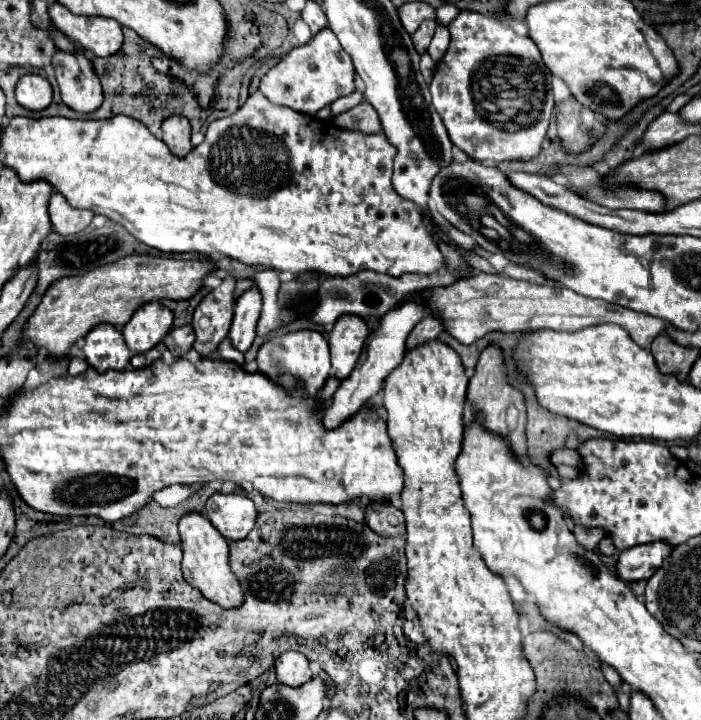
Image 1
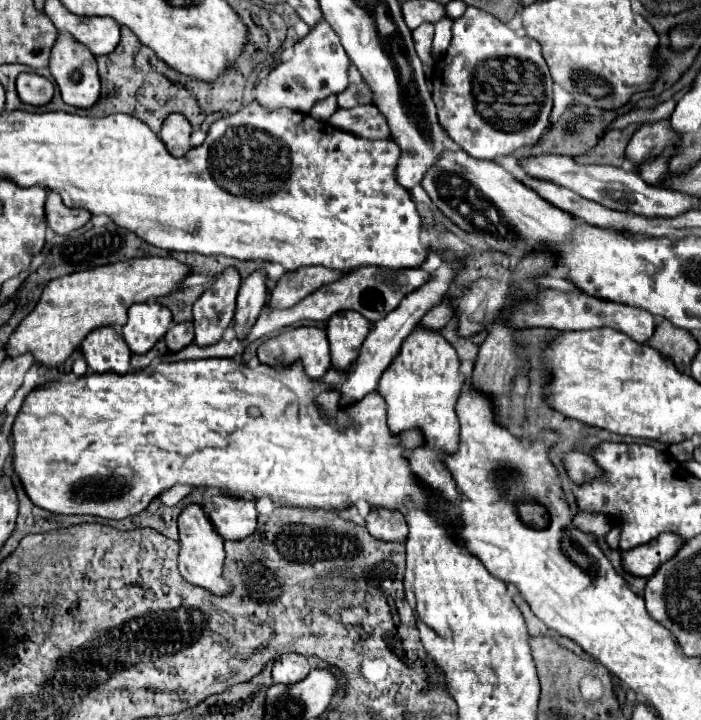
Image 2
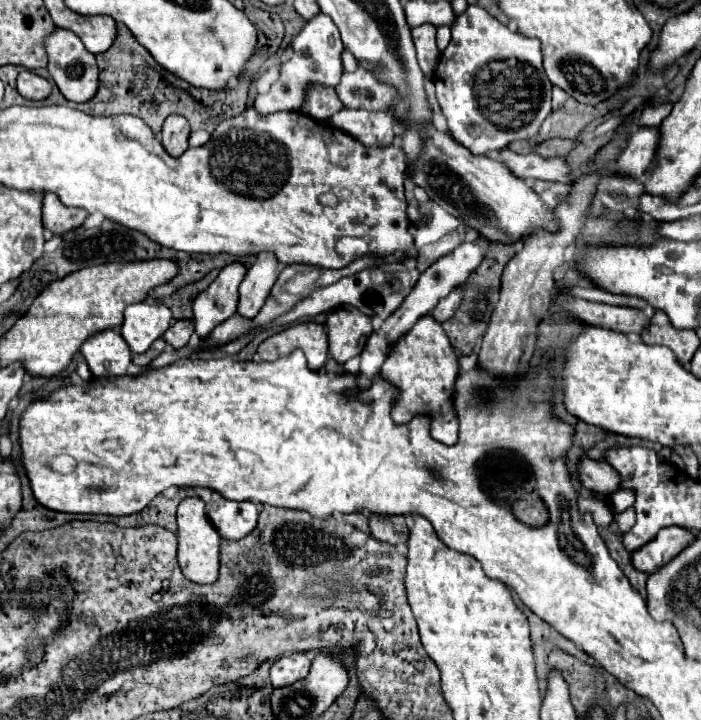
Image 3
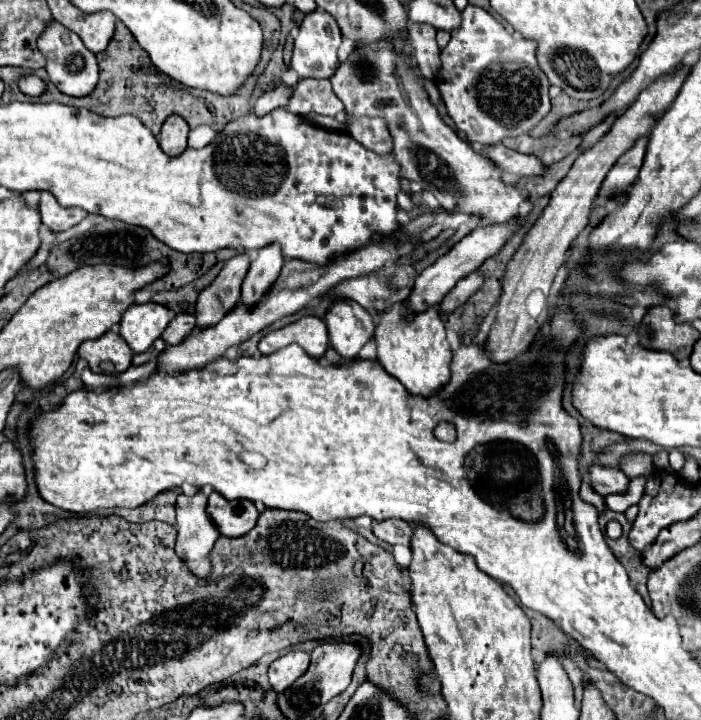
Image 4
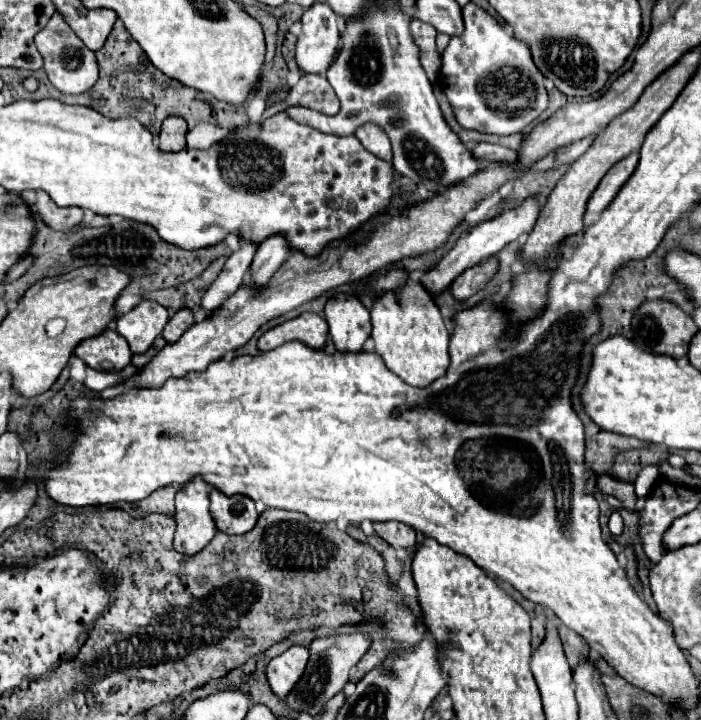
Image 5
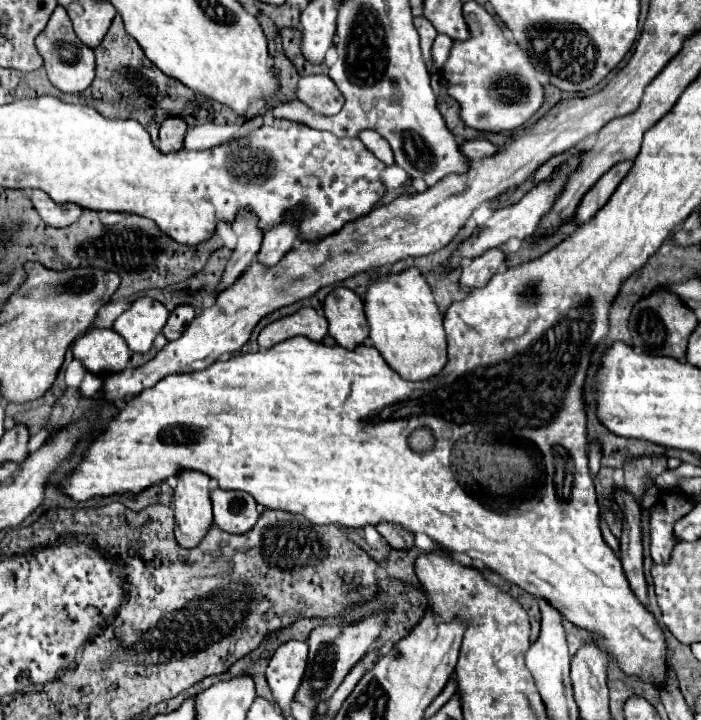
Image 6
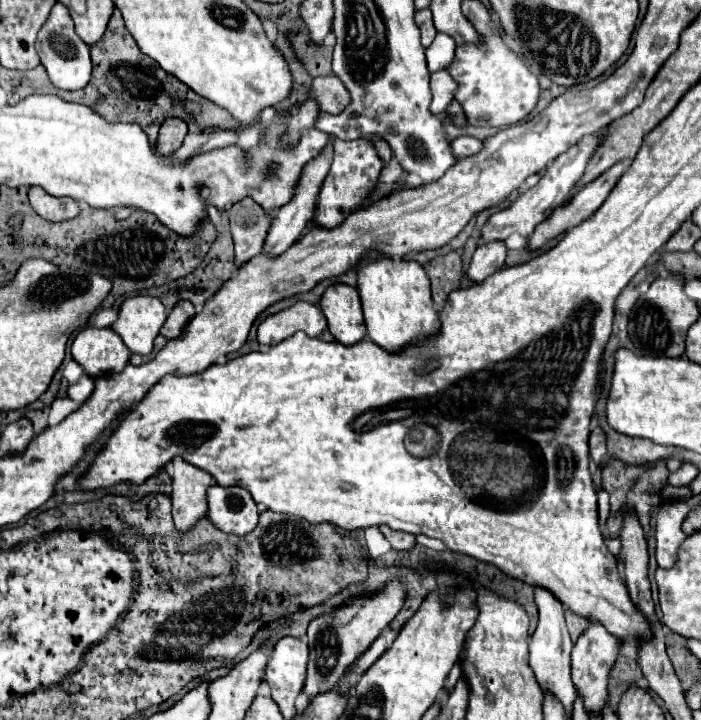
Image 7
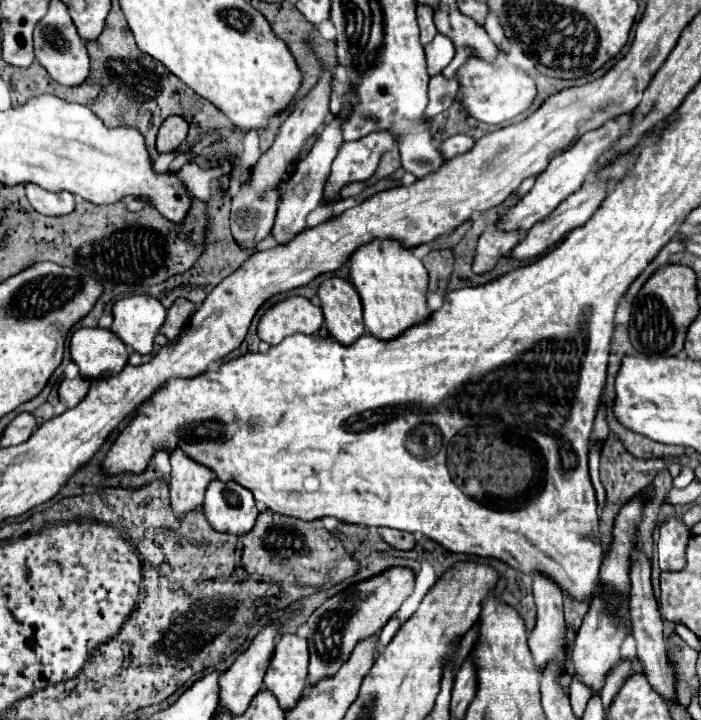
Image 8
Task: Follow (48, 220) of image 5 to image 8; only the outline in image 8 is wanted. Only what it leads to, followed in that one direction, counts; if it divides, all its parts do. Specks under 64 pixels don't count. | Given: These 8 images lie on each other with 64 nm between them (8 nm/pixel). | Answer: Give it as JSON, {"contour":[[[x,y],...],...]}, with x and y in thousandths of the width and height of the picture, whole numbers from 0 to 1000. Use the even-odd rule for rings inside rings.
{"contour":[[[37,256],[37,272],[46,289],[66,300],[88,300],[106,292],[106,272],[100,267],[68,267],[54,256]]]}

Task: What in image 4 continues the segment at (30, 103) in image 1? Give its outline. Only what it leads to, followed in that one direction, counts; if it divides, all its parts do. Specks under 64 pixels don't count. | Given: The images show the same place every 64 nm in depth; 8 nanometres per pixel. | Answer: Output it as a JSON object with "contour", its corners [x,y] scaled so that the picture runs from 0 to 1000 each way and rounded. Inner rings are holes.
{"contour":[[[49,103],[31,106],[26,117],[29,117],[29,125],[31,125],[37,133],[57,133],[57,131],[66,125],[63,114],[60,114],[54,106],[49,106]]]}

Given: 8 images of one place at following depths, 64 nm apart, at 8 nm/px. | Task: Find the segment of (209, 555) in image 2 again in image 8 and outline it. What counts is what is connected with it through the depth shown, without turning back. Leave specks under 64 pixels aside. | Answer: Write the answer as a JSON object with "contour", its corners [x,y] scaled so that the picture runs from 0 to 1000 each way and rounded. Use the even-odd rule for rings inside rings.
{"contour":[[[260,622],[243,628],[245,644],[245,664],[243,664],[243,689],[245,689],[245,708],[251,717],[285,706],[291,697],[291,683],[305,656],[291,650],[291,644],[280,644],[274,636],[262,633]]]}

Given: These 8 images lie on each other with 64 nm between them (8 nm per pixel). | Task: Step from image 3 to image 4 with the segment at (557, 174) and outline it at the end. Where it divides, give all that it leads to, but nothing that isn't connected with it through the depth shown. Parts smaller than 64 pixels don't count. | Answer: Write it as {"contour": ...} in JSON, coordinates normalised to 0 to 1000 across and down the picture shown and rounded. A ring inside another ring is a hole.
{"contour":[[[702,200],[702,206],[688,206],[688,211],[716,236],[716,239],[730,239],[730,242],[745,242],[745,244],[762,244],[773,242],[776,228],[770,225],[767,217],[759,214],[742,214],[736,208],[728,208],[716,200]]]}

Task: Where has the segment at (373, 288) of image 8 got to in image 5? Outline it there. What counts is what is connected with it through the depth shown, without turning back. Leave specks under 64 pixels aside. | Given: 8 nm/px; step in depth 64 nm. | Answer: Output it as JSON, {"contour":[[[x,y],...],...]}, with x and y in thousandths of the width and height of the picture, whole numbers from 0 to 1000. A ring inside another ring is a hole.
{"contour":[[[582,386],[565,406],[551,403],[531,414],[531,472],[536,475],[536,492],[545,494],[553,514],[571,522],[579,533],[611,536],[628,525],[642,508],[639,494],[639,458],[628,439],[628,431],[599,389]]]}

